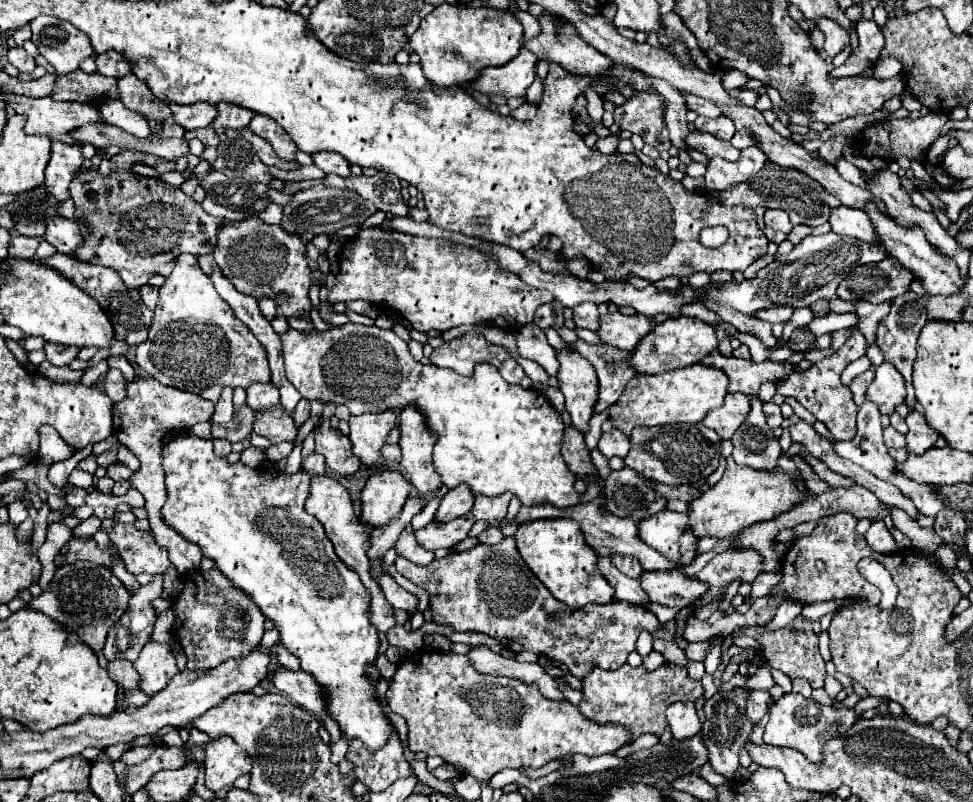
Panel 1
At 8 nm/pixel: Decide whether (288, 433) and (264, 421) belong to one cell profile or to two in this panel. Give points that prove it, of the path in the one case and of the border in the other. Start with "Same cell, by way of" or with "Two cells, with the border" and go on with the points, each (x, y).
Same cell, by way of (276, 429)

